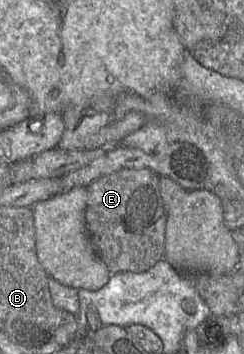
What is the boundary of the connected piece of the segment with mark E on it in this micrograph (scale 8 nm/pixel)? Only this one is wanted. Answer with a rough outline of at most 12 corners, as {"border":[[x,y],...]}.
{"border":[[124,169],[87,192],[88,239],[111,274],[165,258],[158,175]]}

